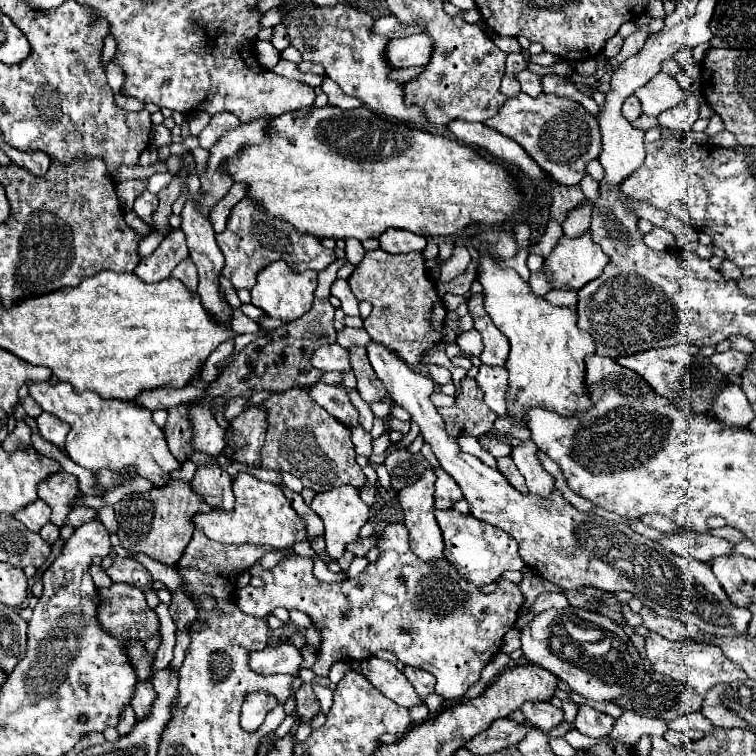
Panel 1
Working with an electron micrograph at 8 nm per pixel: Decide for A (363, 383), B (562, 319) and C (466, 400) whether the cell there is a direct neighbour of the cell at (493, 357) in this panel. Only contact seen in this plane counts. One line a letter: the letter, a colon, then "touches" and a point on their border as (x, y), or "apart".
A: apart
B: touches (497, 328)
C: apart

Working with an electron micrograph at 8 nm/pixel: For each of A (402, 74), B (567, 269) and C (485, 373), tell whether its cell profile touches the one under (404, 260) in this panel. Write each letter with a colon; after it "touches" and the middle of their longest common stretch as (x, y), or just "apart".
A: apart
B: apart
C: apart

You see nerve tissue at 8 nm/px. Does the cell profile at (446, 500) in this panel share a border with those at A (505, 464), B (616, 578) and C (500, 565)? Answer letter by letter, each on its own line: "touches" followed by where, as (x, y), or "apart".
A: apart
B: touches (454, 480)
C: touches (444, 509)

